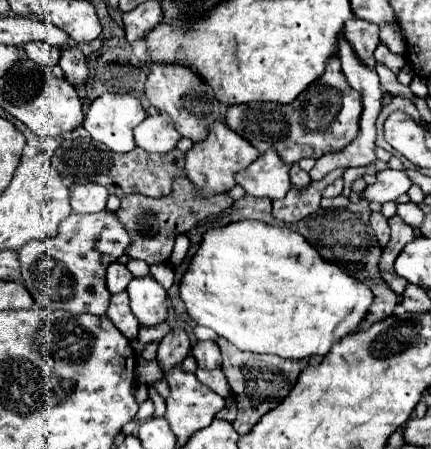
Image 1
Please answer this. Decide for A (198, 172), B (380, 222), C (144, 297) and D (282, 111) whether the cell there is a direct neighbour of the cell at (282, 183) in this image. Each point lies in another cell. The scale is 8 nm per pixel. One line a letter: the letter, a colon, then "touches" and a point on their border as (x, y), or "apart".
A: touches (243, 169)
B: apart
C: apart
D: touches (278, 155)

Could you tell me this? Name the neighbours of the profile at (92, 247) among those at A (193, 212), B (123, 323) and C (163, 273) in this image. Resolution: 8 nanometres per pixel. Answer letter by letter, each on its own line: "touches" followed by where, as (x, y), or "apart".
A: touches (127, 230)
B: touches (109, 304)
C: apart

